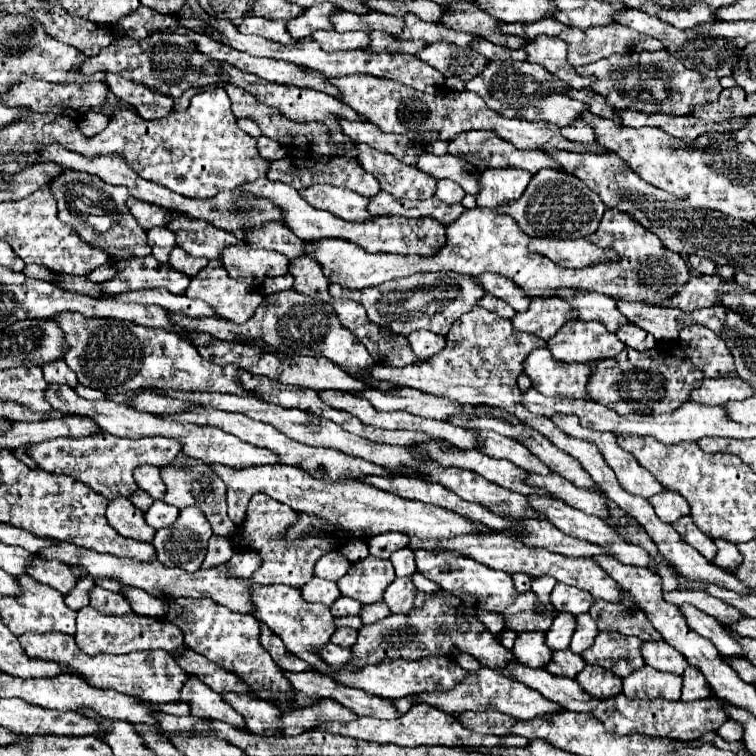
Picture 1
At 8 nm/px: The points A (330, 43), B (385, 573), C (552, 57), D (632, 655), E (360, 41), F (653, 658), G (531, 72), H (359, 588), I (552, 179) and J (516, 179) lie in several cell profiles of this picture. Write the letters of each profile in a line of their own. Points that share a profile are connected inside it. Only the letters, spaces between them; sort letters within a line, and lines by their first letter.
A E
B H
C
D
F
G
I
J

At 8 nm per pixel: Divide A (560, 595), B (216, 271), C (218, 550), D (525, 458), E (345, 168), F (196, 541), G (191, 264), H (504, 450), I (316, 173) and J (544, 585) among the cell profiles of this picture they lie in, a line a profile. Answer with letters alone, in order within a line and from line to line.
A
B
C
D H
E I
F
G
J

